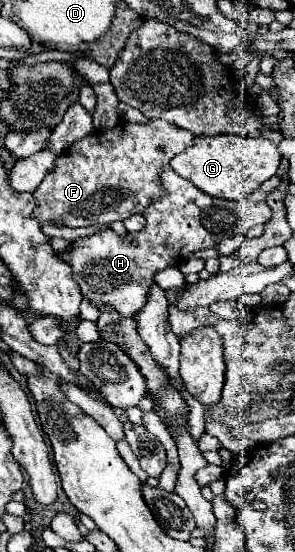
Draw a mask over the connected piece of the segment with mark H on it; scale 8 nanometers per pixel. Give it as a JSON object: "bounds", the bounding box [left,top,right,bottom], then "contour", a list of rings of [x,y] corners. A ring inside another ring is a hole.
{"bounds":[63,168,279,316],"contour":[[[163,168],[161,184],[165,186],[167,196],[155,200],[145,210],[145,230],[139,234],[129,234],[127,240],[117,236],[113,230],[79,238],[79,242],[73,242],[71,252],[63,254],[63,260],[67,260],[73,268],[73,278],[79,282],[81,294],[87,296],[97,308],[111,304],[123,316],[137,314],[149,296],[149,286],[157,270],[187,260],[191,252],[213,248],[223,238],[247,234],[253,226],[269,222],[271,208],[267,206],[267,194],[279,188],[275,178],[269,178],[245,200],[231,202],[203,194],[203,190],[181,178],[173,172],[173,168]]]}

